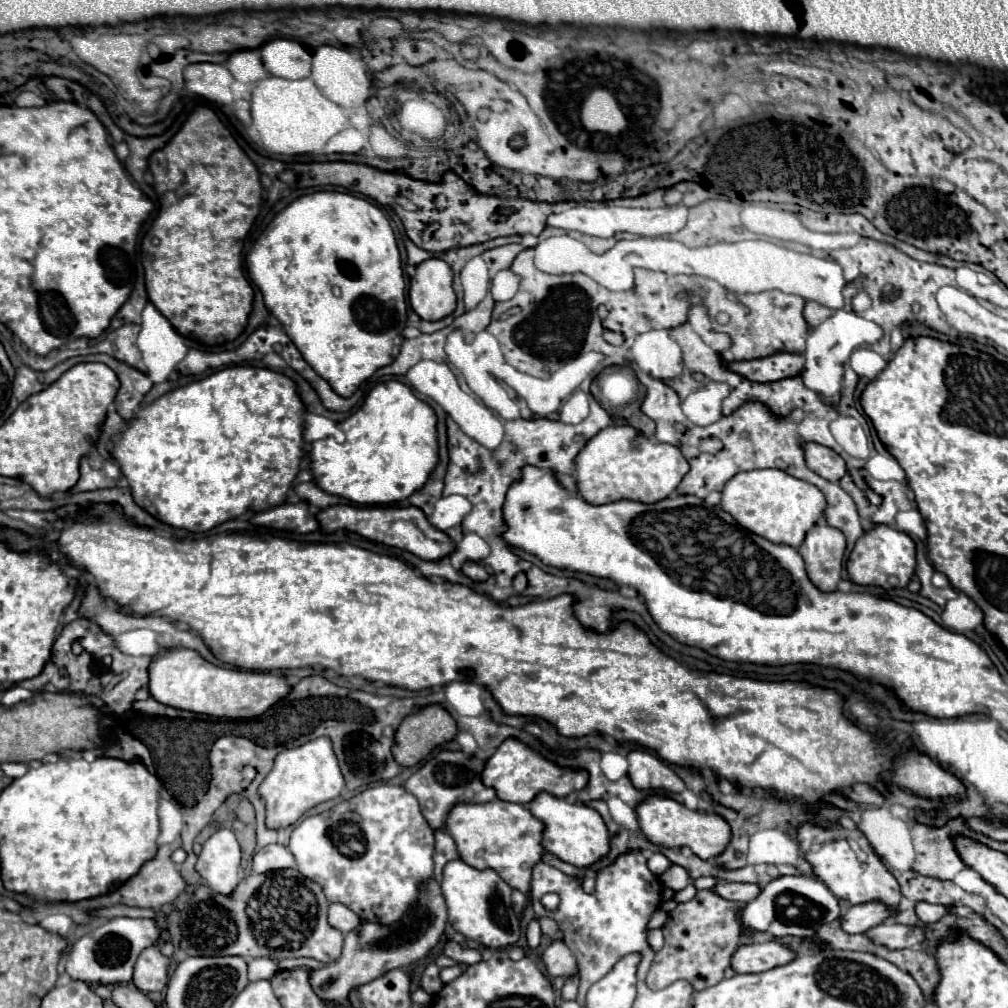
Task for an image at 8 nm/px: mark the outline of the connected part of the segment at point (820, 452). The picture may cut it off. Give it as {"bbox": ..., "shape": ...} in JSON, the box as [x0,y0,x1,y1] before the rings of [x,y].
{"bbox":[805,444,847,482],"shape":[[[805,444],[805,460],[813,472],[829,482],[839,482],[847,474],[845,460],[821,444]]]}

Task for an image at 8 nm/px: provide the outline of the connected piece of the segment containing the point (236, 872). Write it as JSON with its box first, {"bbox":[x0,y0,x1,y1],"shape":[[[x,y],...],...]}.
{"bbox":[197,830,241,894],"shape":[[[217,830],[197,860],[197,872],[217,894],[233,894],[241,882],[241,850],[231,830]]]}

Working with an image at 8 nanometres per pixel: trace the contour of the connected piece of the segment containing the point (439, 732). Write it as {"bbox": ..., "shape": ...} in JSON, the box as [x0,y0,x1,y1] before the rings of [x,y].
{"bbox":[393,704,457,766],"shape":[[[431,704],[415,714],[409,714],[395,734],[393,758],[401,766],[415,766],[431,754],[439,744],[451,742],[457,736],[457,724],[451,714]]]}

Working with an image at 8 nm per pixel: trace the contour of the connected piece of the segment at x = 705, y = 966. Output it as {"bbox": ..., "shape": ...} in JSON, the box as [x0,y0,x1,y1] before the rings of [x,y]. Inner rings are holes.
{"bbox":[647,890,739,990],"shape":[[[699,890],[697,896],[677,908],[667,916],[663,924],[663,948],[655,954],[655,960],[647,972],[647,986],[651,990],[661,990],[677,980],[691,982],[693,990],[705,990],[723,980],[725,968],[731,964],[731,954],[739,946],[739,906],[737,902],[725,900],[711,890]]]}

